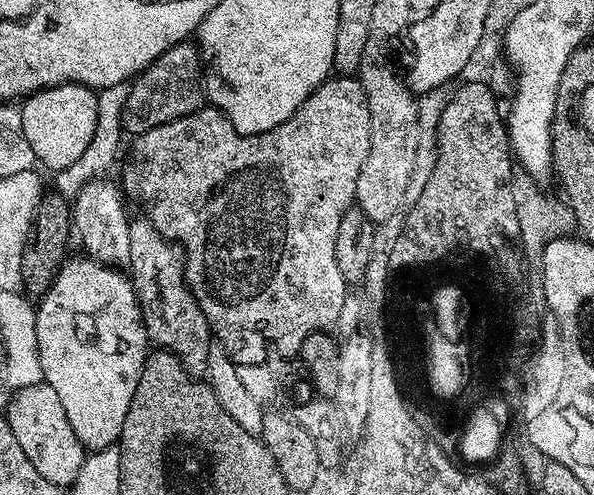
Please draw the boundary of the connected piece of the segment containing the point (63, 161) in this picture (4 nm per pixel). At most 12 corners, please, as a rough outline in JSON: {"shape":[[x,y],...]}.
{"shape":[[41,88],[19,113],[36,161],[72,166],[93,139],[97,92]]}

